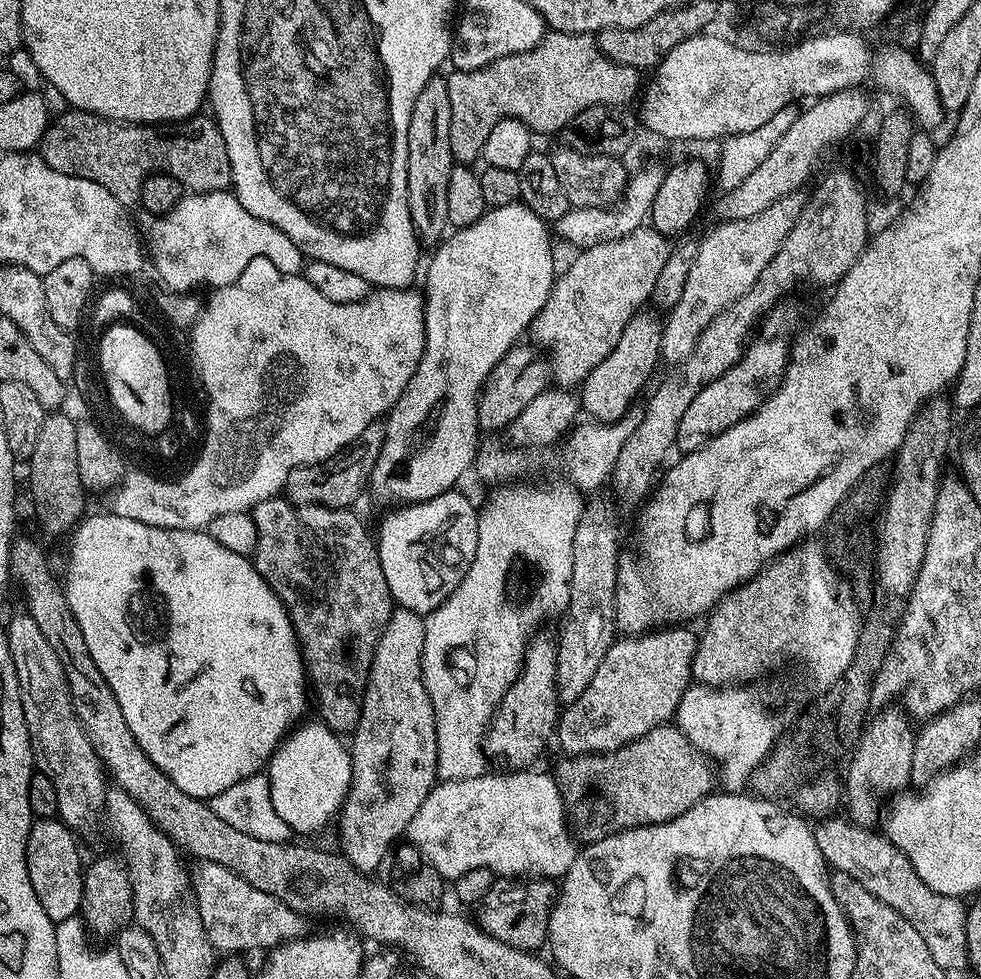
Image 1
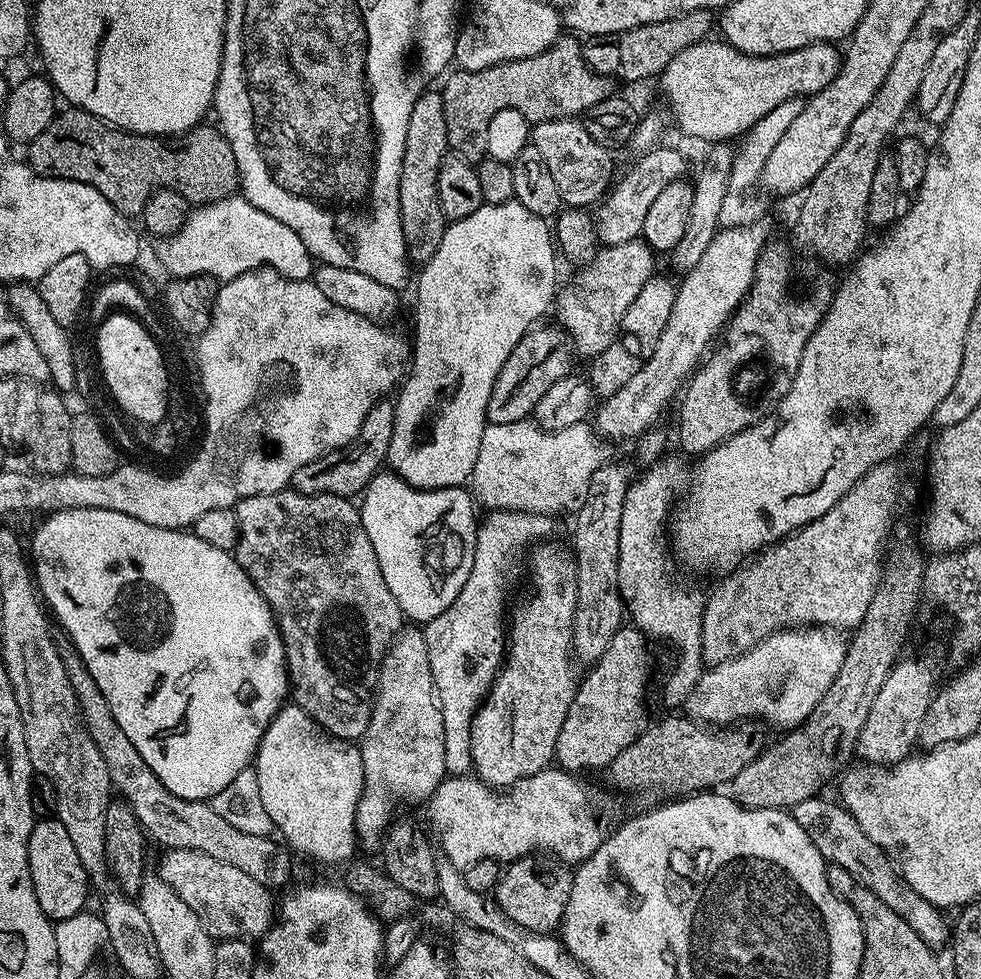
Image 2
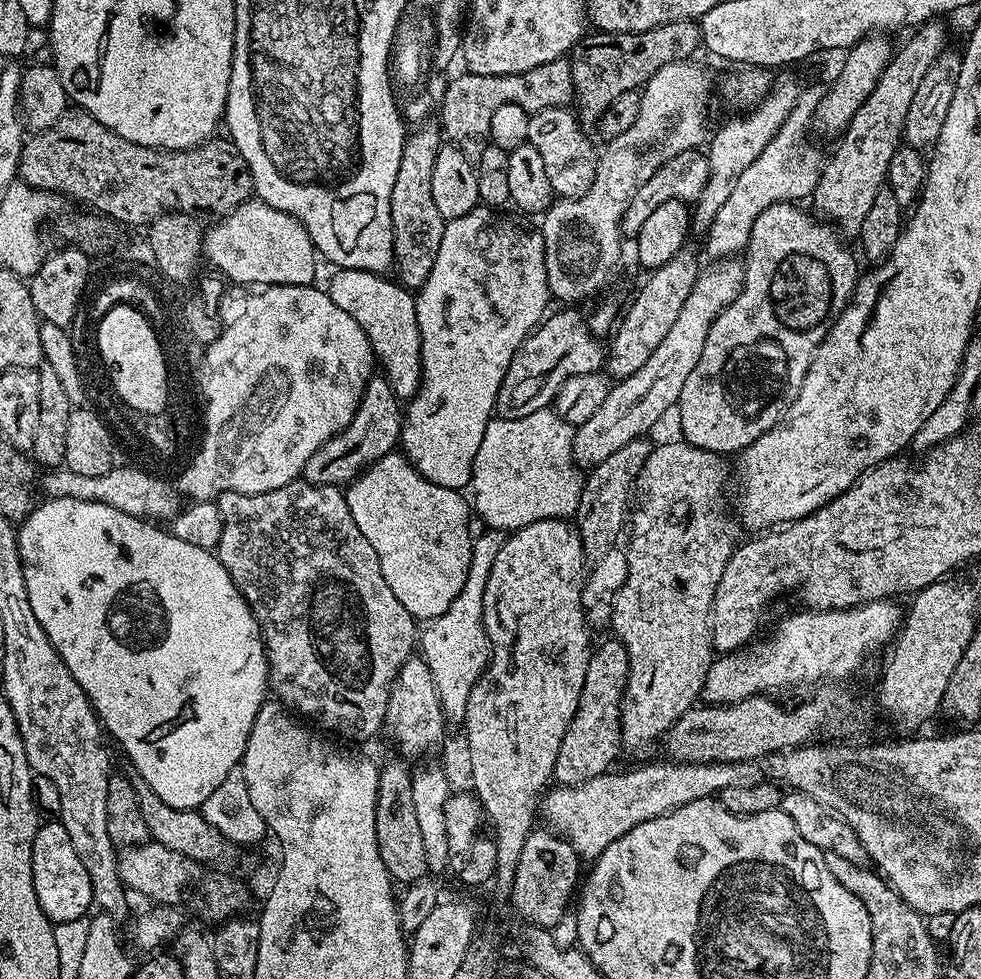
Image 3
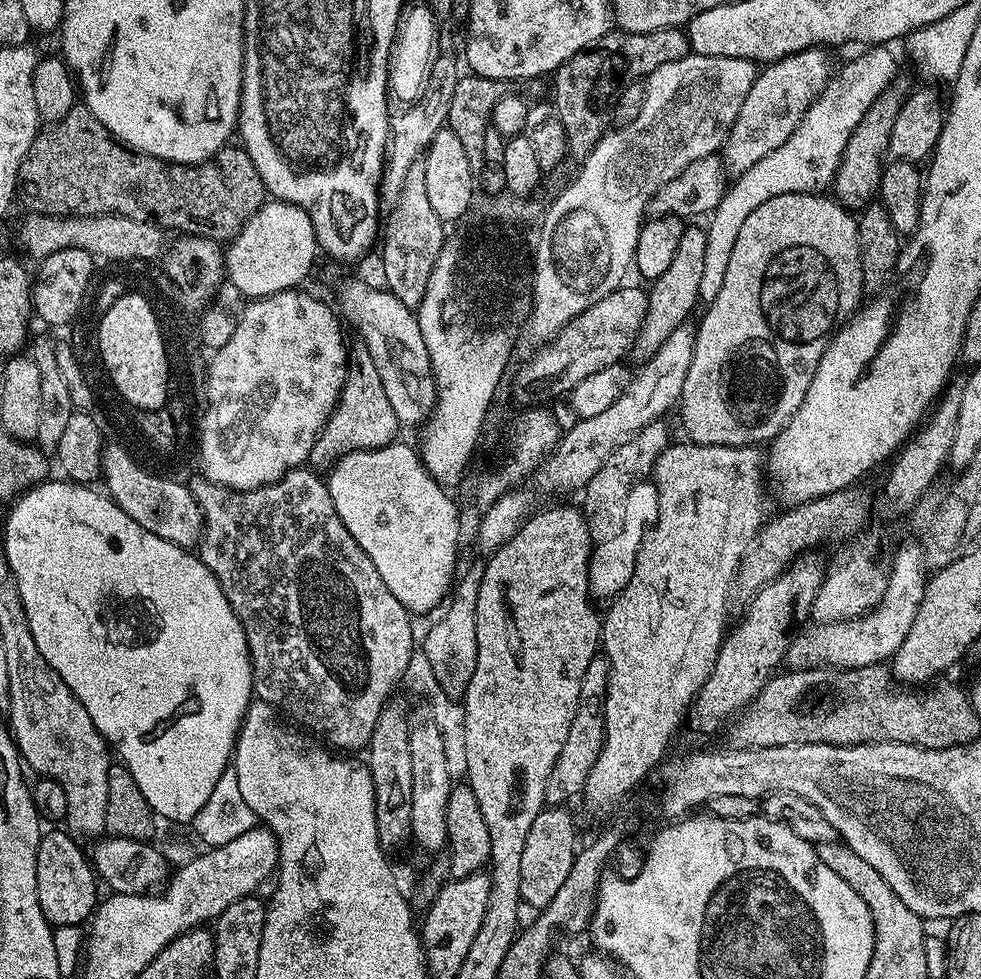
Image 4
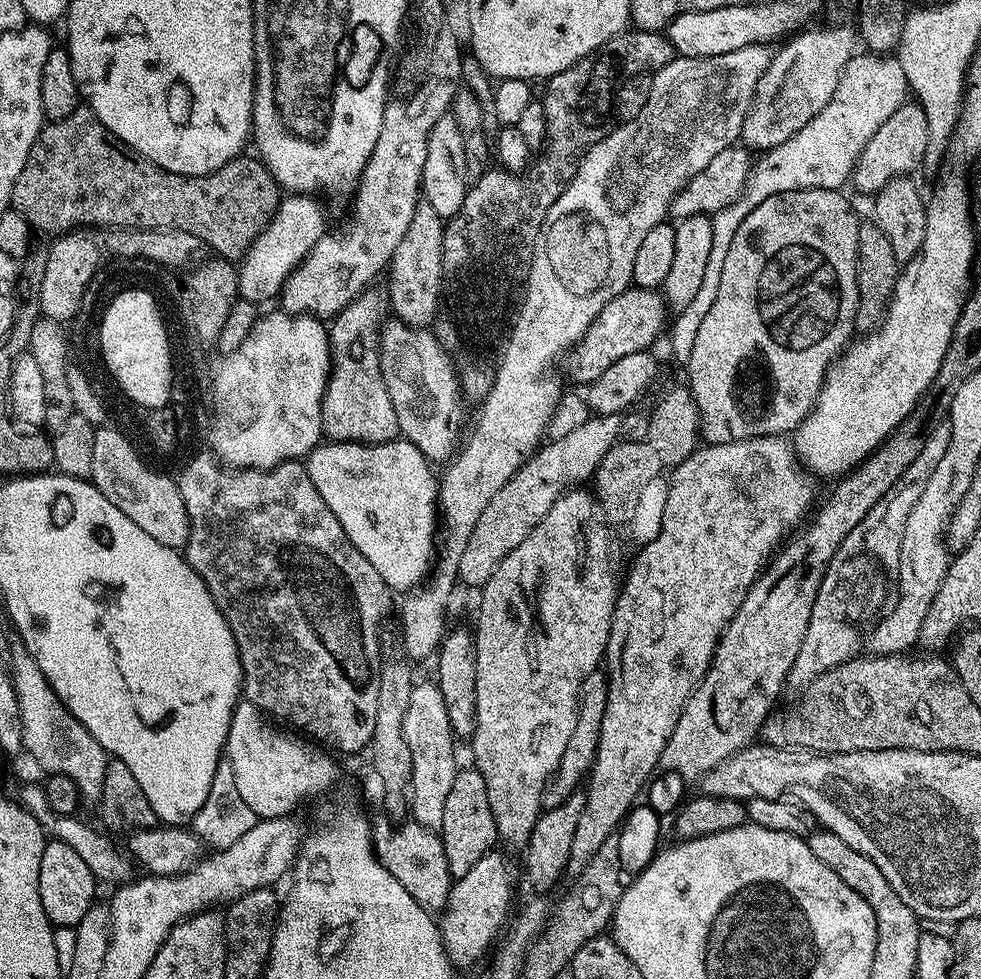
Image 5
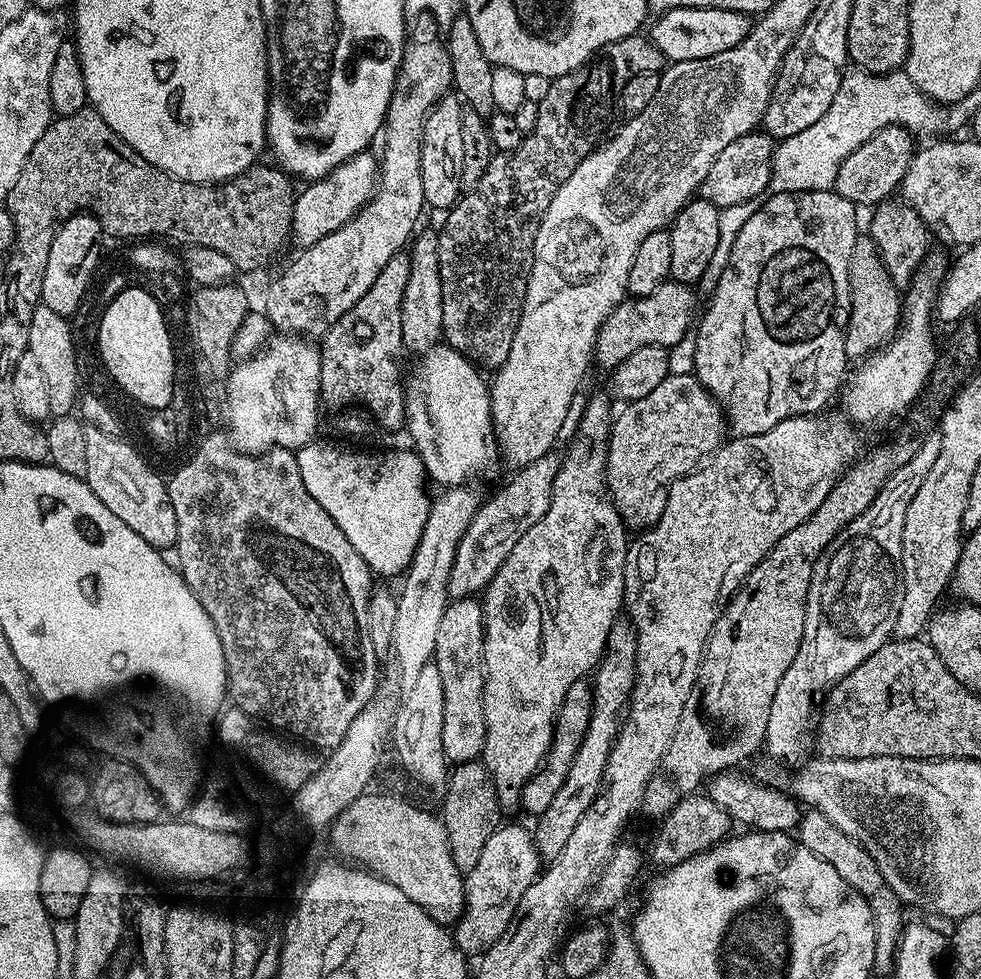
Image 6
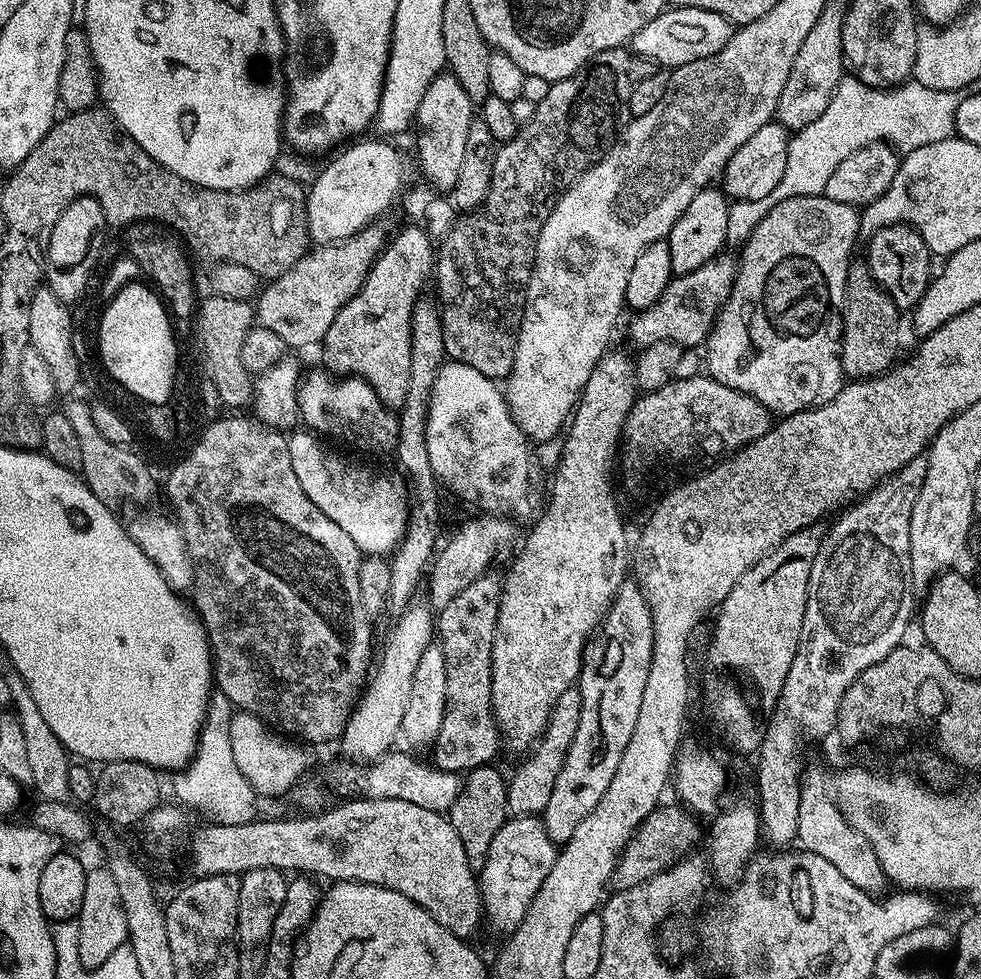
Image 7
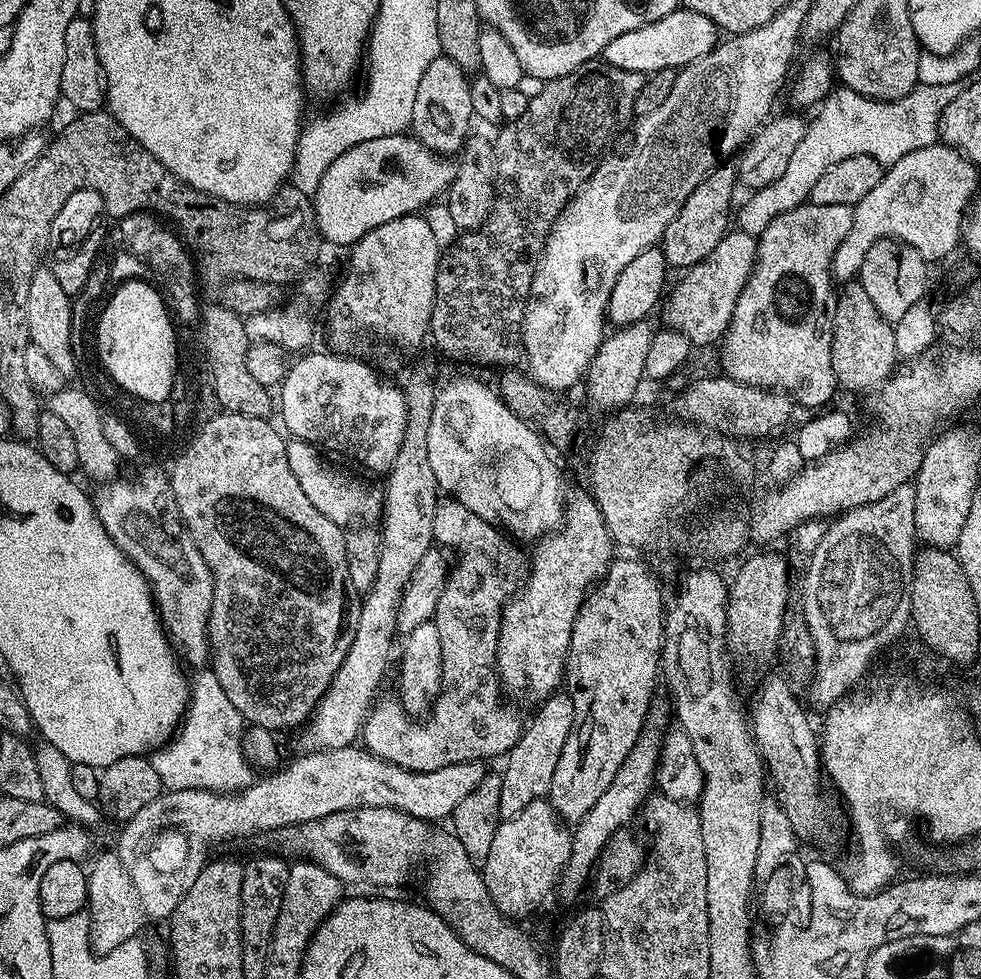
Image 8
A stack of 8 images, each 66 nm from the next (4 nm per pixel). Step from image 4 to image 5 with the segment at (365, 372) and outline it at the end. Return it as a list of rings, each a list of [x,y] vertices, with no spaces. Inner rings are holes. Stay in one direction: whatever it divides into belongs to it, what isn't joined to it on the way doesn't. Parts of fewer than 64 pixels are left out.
[[[365,290],[351,300],[328,328],[332,371],[320,407],[320,430],[332,442],[385,444],[400,436],[398,414],[394,414],[380,365],[380,329],[386,323],[390,303],[383,291],[372,291]]]

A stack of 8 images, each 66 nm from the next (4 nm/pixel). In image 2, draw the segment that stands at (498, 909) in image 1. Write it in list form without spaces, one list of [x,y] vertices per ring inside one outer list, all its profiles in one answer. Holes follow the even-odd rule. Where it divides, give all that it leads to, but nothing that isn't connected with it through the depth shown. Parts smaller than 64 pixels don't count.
[[[533,854],[513,860],[501,871],[494,889],[494,901],[506,918],[525,932],[552,934],[559,929],[572,885],[573,869],[555,858]],[[540,859],[540,860],[539,860]],[[508,868],[508,869],[507,869]]]

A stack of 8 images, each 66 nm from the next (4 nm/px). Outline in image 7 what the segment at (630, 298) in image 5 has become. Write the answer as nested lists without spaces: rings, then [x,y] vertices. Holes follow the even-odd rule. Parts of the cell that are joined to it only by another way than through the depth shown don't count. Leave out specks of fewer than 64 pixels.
[[[727,254],[698,266],[698,270],[690,270],[685,276],[673,275],[672,280],[662,290],[662,298],[649,308],[639,309],[636,316],[628,324],[628,336],[636,343],[637,349],[650,346],[654,342],[673,340],[685,350],[696,350],[708,339],[708,332],[720,307],[726,302],[732,284],[736,280],[737,261]]]

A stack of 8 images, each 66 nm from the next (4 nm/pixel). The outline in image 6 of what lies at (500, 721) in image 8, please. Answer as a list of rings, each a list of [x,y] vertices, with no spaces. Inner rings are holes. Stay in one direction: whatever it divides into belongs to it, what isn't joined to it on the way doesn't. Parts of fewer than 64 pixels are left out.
[[[456,598],[442,614],[436,635],[434,663],[442,674],[444,687],[444,721],[442,748],[453,764],[465,764],[477,759],[486,742],[484,717],[484,610],[476,598]]]

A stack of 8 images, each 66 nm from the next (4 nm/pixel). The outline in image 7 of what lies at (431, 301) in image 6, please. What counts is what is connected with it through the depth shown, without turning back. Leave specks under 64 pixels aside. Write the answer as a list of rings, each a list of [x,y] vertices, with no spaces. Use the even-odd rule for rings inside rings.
[[[427,298],[417,300],[412,307],[410,318],[410,386],[406,390],[406,402],[398,410],[399,424],[398,438],[394,447],[394,455],[405,472],[406,487],[410,493],[410,511],[408,514],[408,528],[395,552],[390,556],[390,590],[388,591],[387,611],[399,614],[413,603],[412,594],[416,586],[421,585],[426,574],[426,567],[434,554],[436,542],[436,526],[440,522],[441,489],[434,470],[430,466],[430,453],[426,451],[426,418],[428,417],[428,403],[432,397],[434,378],[438,370],[446,363],[444,343],[442,342],[442,324],[440,310],[435,303]]]

